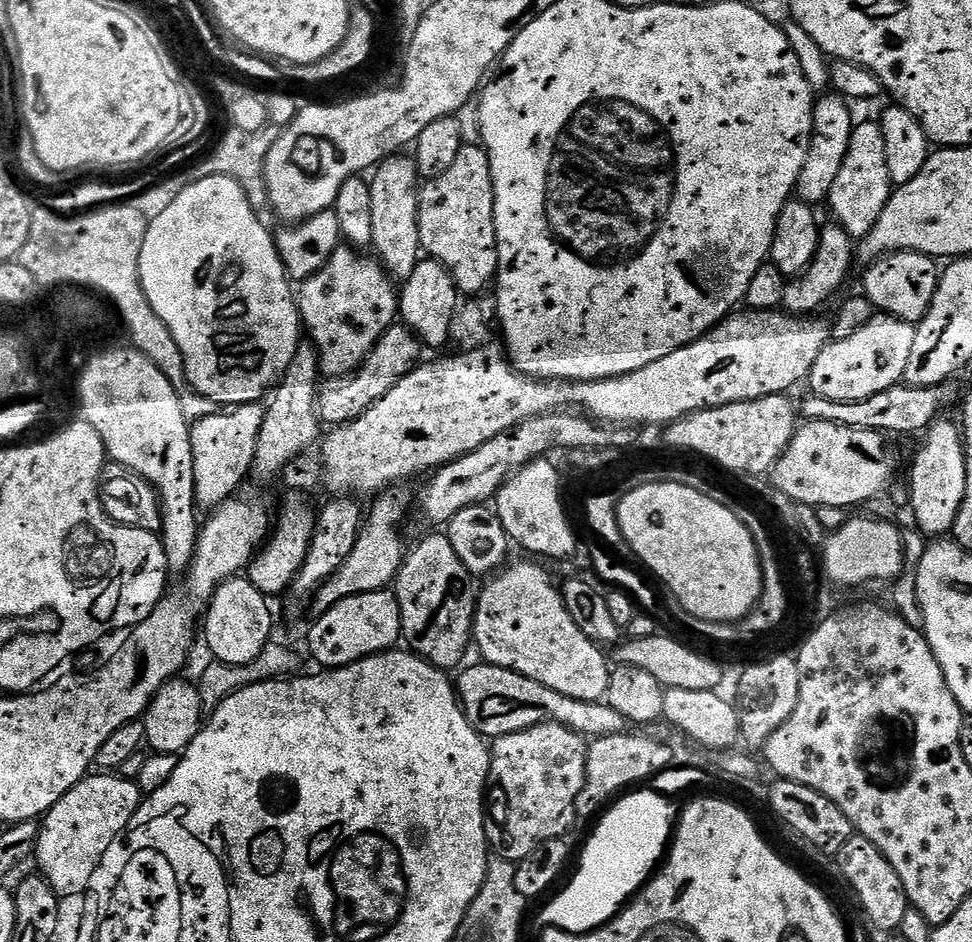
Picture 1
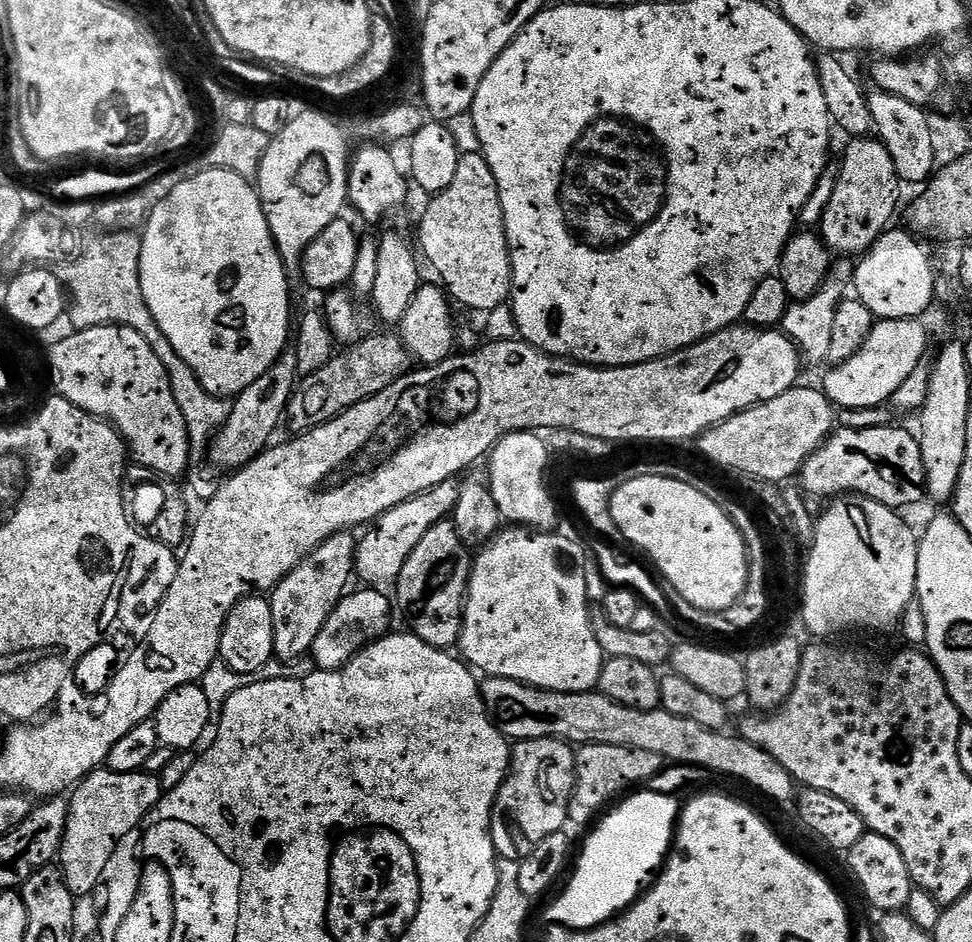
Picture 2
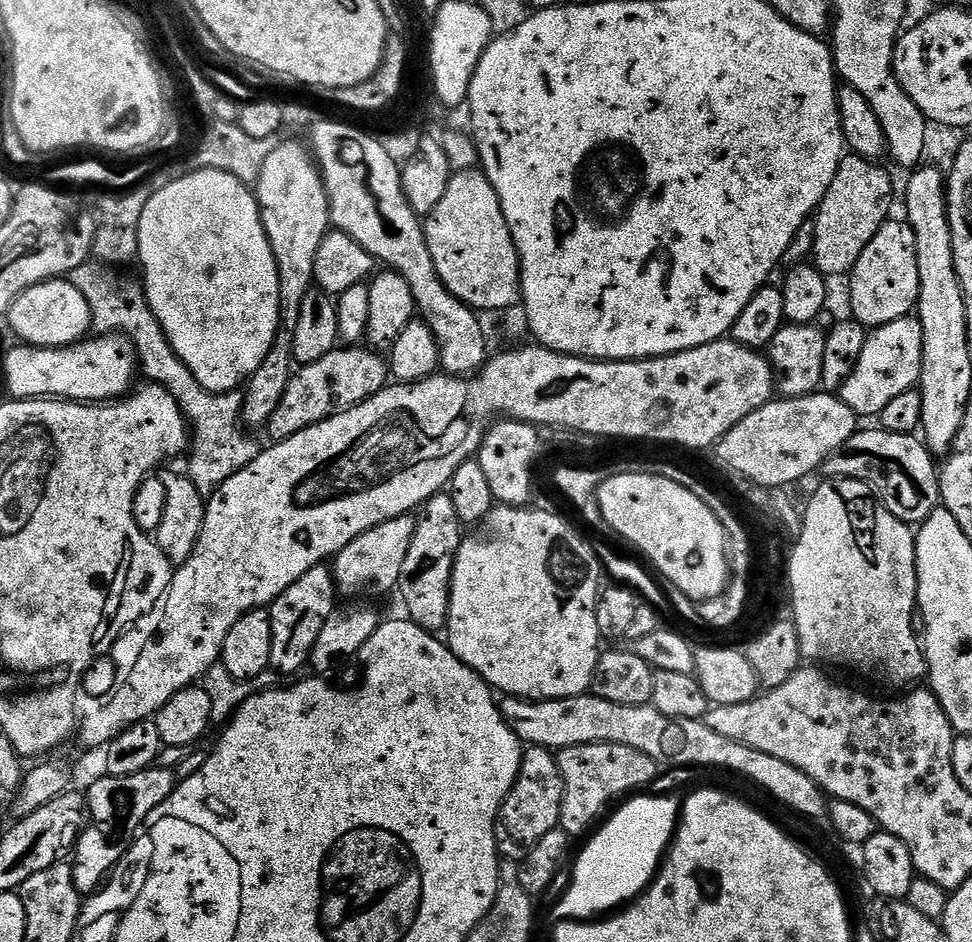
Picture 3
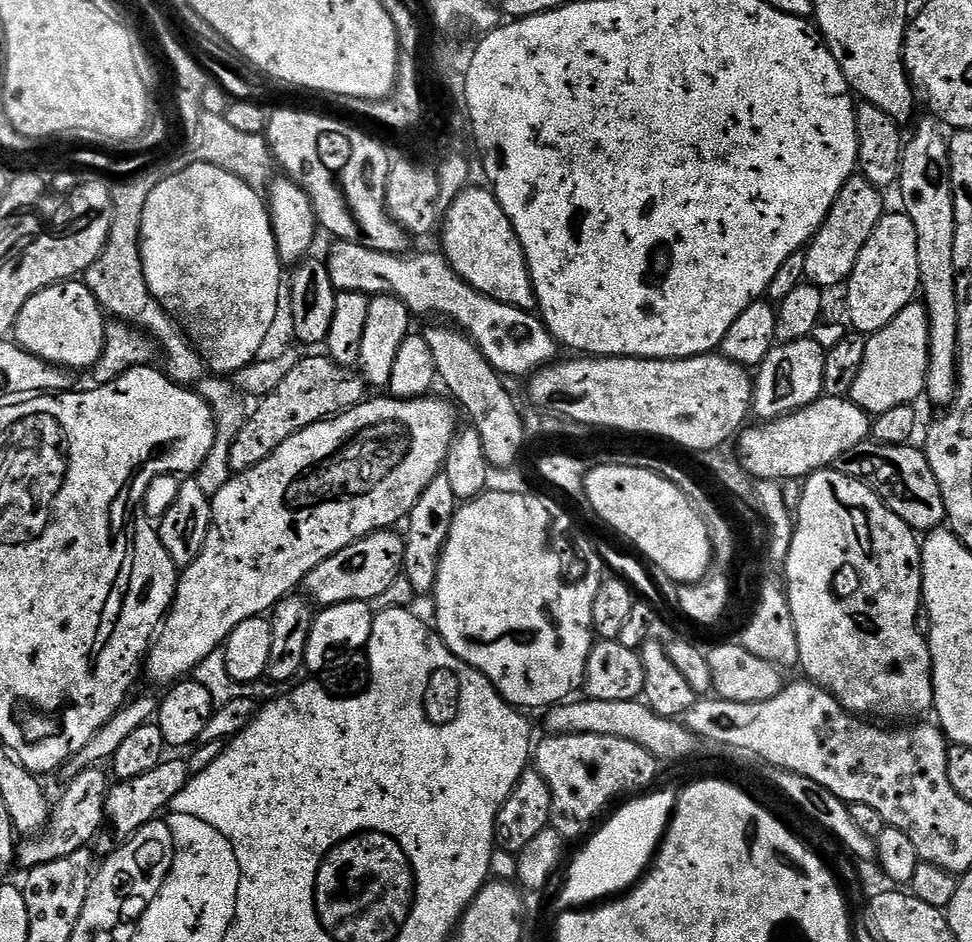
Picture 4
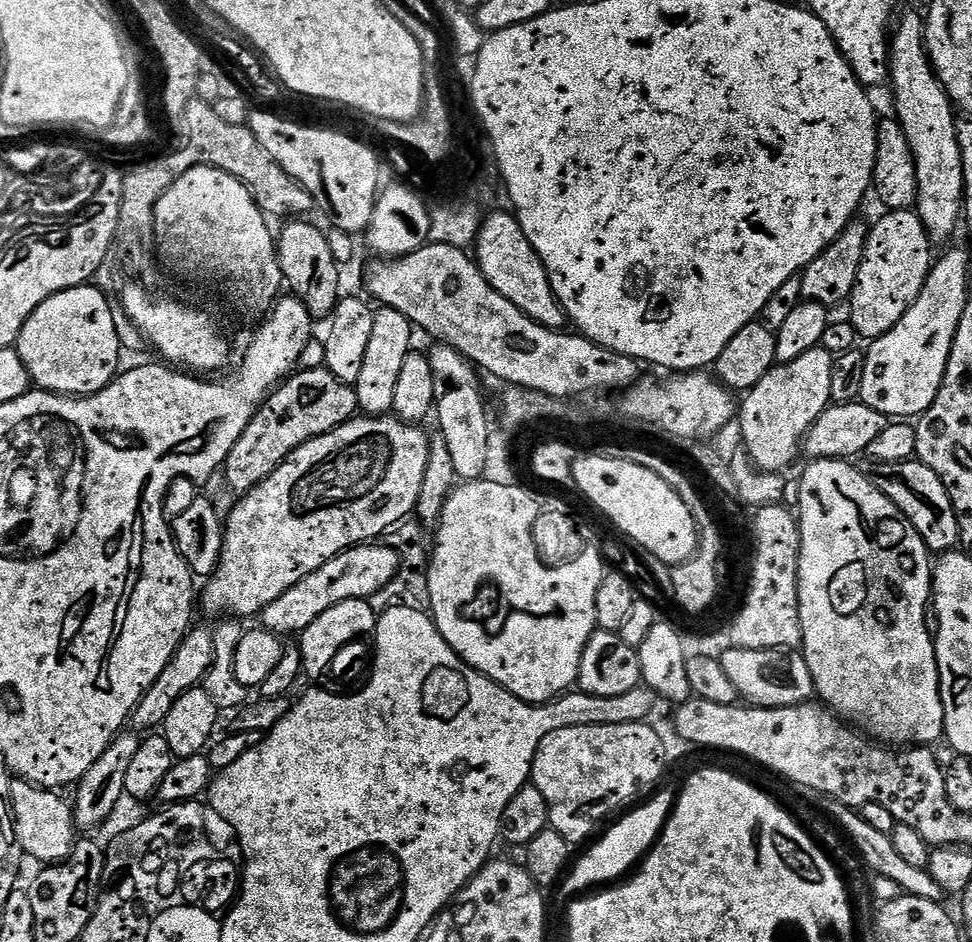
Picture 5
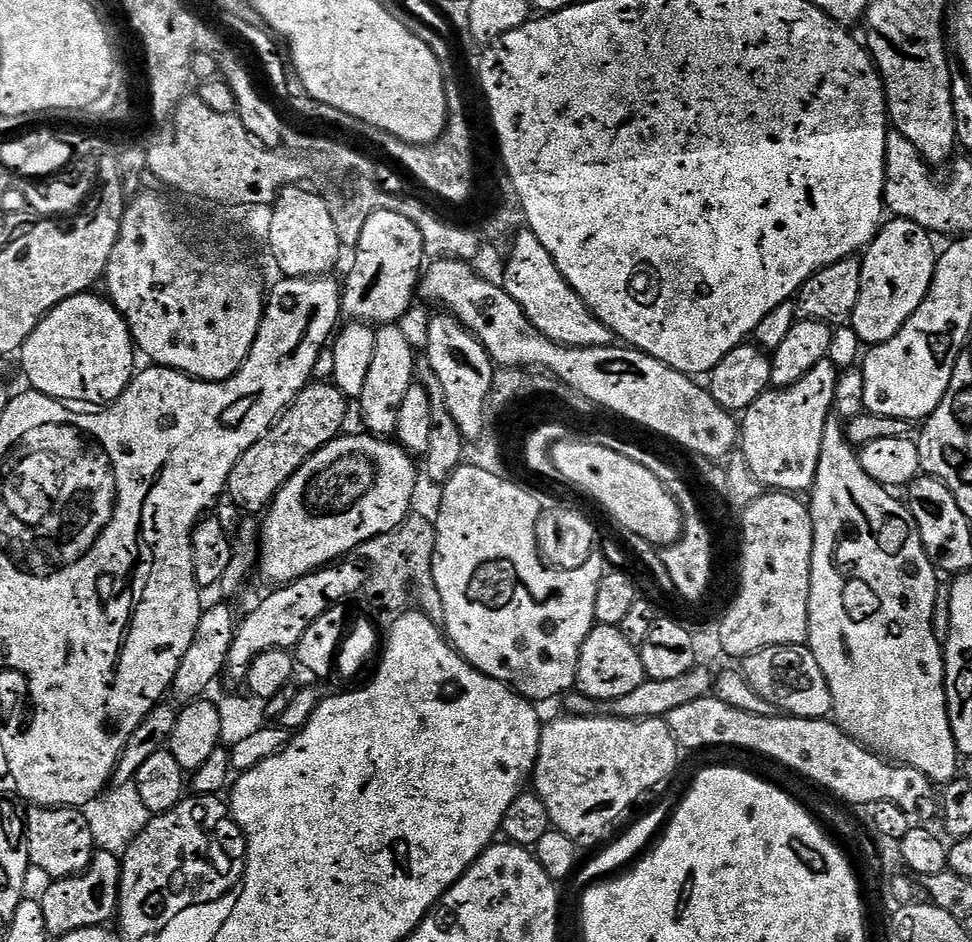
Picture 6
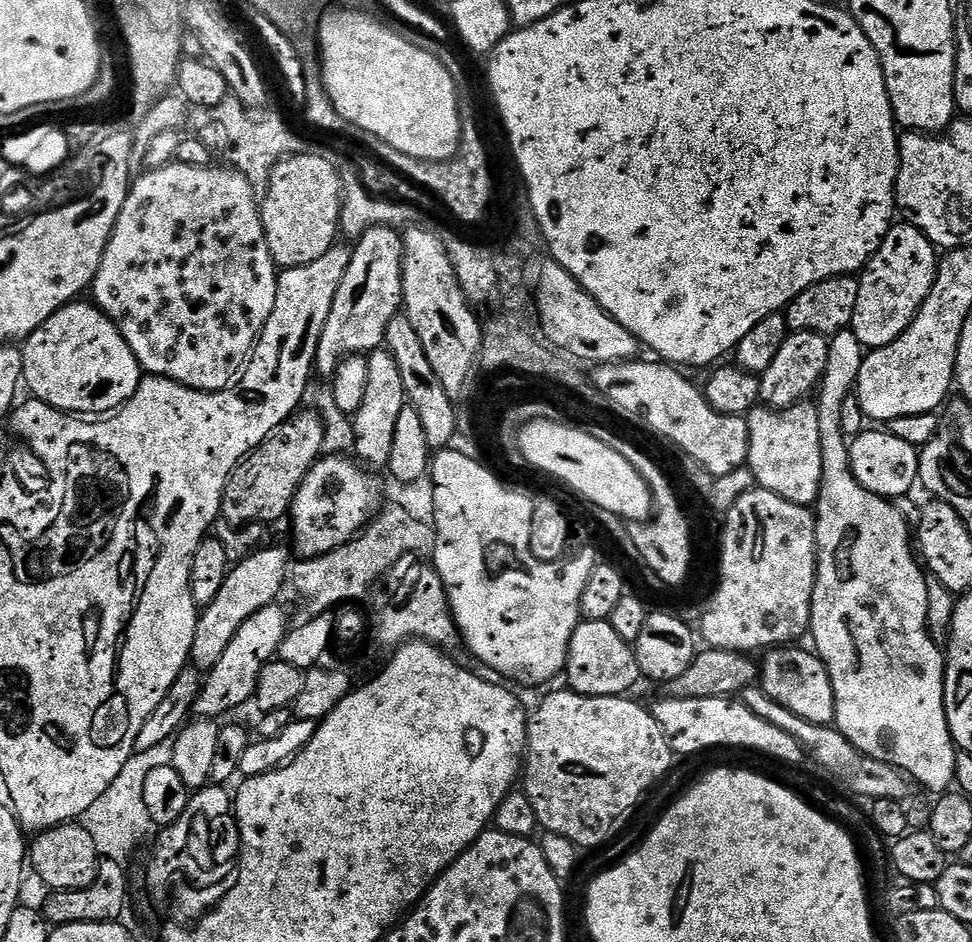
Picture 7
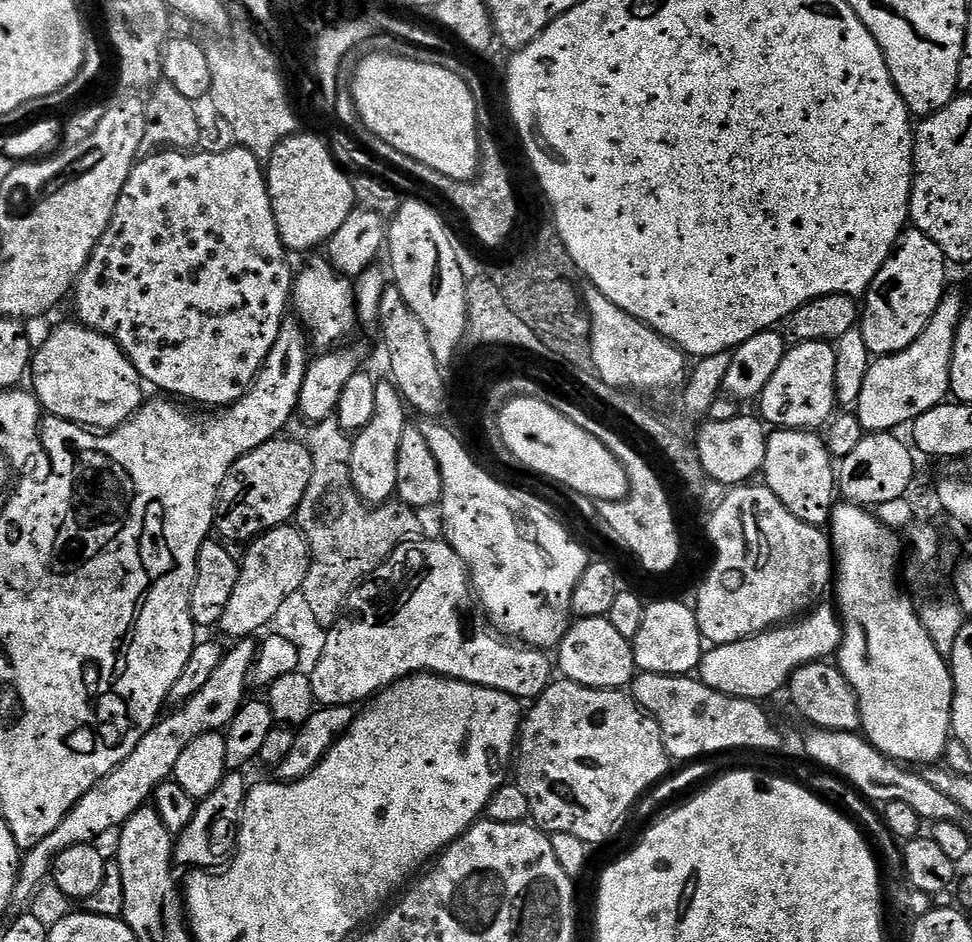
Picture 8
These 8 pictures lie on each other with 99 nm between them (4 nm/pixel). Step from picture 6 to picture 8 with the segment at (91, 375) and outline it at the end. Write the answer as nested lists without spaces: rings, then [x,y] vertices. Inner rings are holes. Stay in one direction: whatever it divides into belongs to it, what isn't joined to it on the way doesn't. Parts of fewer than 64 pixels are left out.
[[[79,322],[58,325],[45,338],[44,345],[35,349],[30,369],[30,384],[31,380],[31,391],[47,415],[73,420],[76,424],[83,424],[85,428],[93,430],[121,428],[146,400],[145,385],[126,353],[106,334],[96,332]]]

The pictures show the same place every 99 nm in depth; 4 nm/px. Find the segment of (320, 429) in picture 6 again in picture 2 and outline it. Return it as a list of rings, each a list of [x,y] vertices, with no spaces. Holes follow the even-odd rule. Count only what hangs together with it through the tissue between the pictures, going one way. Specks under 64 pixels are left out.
[[[384,330],[381,336],[365,335],[355,344],[349,344],[343,350],[337,351],[330,362],[322,366],[322,370],[299,377],[296,389],[288,399],[286,413],[286,424],[293,428],[293,433],[303,434],[330,422],[358,402],[374,398],[374,394],[382,394],[386,386],[390,386],[409,371],[410,357],[403,342],[399,335],[392,333],[391,336],[388,332],[391,331]]]

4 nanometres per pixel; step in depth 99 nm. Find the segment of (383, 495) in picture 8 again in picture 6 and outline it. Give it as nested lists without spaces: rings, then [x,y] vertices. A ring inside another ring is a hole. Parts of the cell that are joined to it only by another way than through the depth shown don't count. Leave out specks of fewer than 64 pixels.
[[[399,323],[382,324],[376,328],[374,338],[374,358],[370,361],[370,371],[366,373],[366,382],[362,385],[362,394],[358,397],[358,411],[363,420],[363,427],[371,435],[388,438],[398,426],[398,410],[406,398],[406,390],[417,379],[418,363],[416,352],[408,341],[406,333]]]

